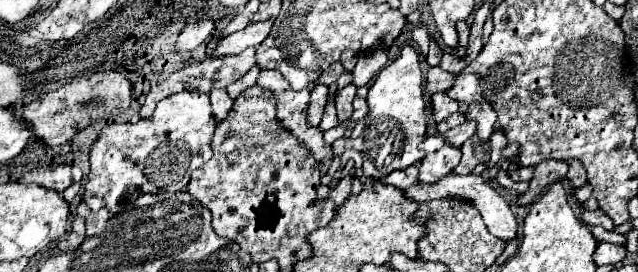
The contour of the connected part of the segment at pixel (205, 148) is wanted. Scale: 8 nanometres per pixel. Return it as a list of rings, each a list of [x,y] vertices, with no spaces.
[[[179,92],[163,98],[151,118],[143,118],[135,124],[111,124],[105,126],[99,134],[97,142],[91,146],[91,172],[83,192],[83,202],[97,212],[107,208],[109,212],[121,212],[129,204],[133,204],[143,194],[165,194],[165,192],[179,192],[187,186],[191,172],[201,168],[213,154],[211,154],[211,136],[215,132],[215,118],[211,112],[209,96],[199,92]]]

